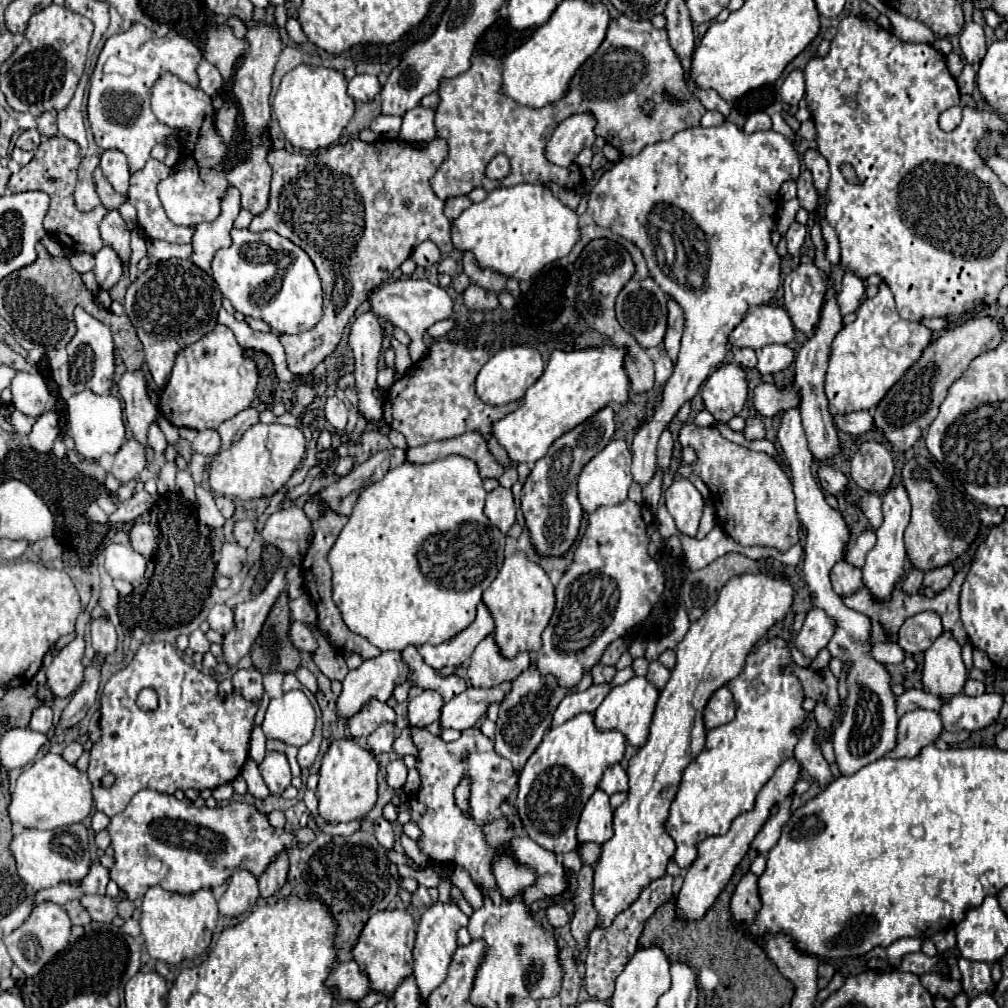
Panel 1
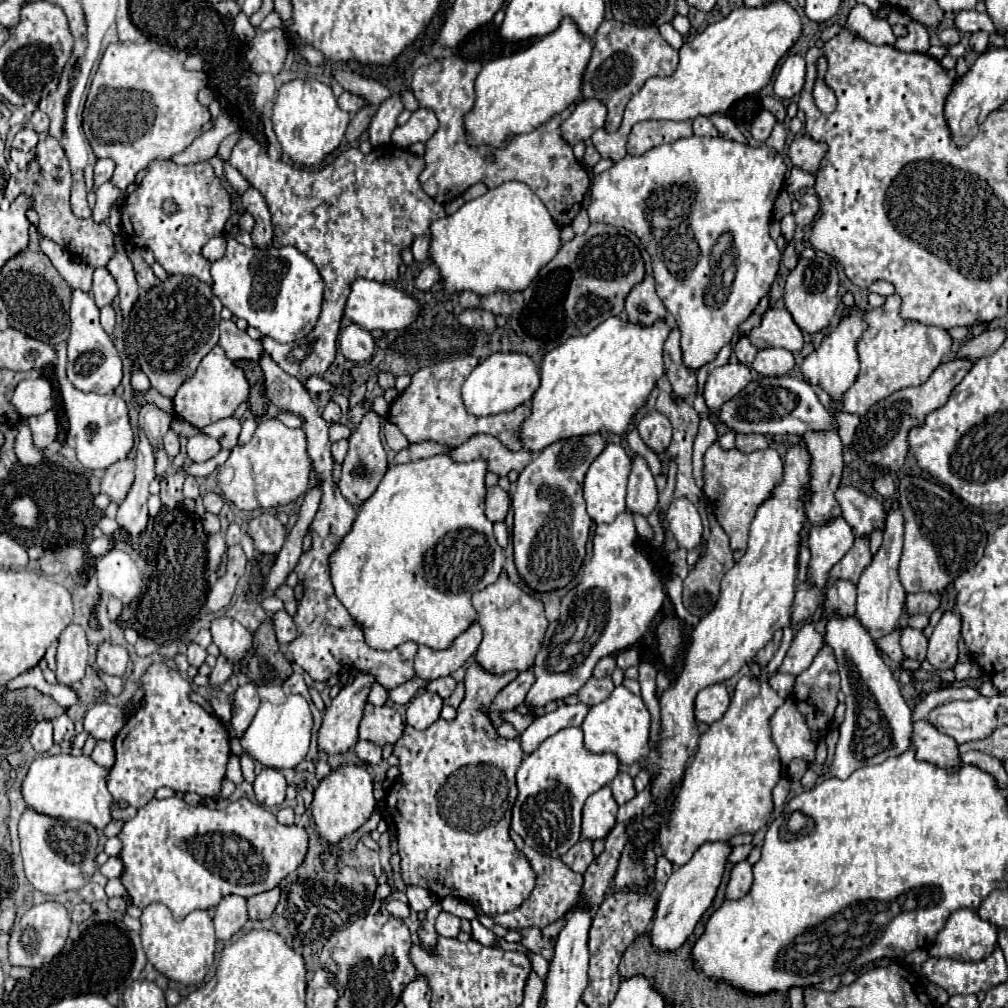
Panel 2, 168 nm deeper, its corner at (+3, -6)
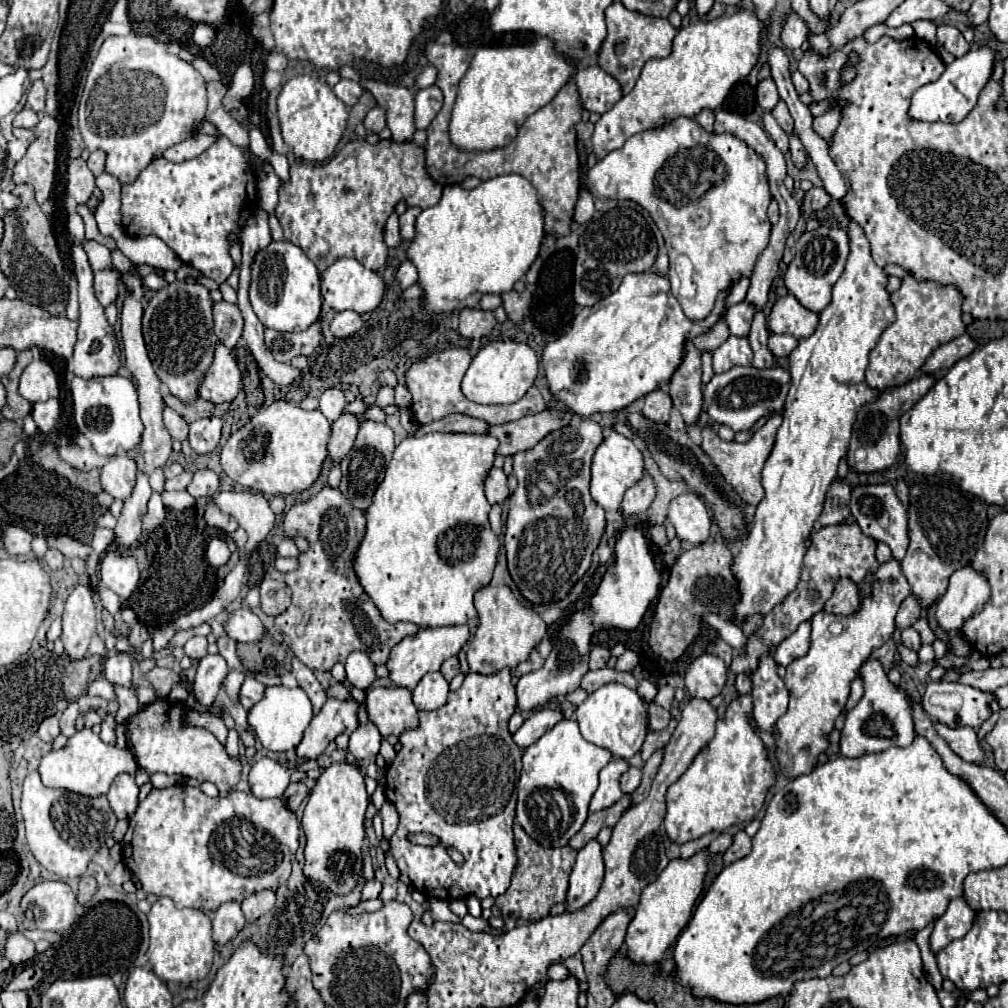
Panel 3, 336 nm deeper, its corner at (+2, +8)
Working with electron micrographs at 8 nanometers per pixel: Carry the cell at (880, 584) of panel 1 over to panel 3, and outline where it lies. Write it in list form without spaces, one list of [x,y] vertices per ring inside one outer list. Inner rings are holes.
[[[890,558],[880,562],[876,570],[868,572],[864,584],[870,586],[870,592],[858,592],[860,606],[850,616],[818,612],[812,622],[810,650],[806,656],[794,660],[786,668],[786,688],[790,692],[790,704],[786,714],[778,720],[778,764],[788,778],[796,778],[814,770],[818,762],[818,754],[828,748],[828,734],[834,728],[834,720],[842,712],[848,696],[850,682],[858,676],[858,668],[862,662],[880,648],[894,632],[894,618],[898,614],[900,602],[910,594],[910,586],[900,572],[900,564]],[[842,622],[844,630],[840,636],[832,636],[828,632],[828,624]]]

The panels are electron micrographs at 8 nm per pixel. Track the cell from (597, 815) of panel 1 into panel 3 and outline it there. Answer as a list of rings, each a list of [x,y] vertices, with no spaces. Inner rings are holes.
[[[612,758],[608,762],[608,766],[604,766],[600,770],[600,786],[594,792],[592,800],[590,800],[590,812],[598,812],[604,810],[608,806],[612,806],[620,796],[620,776],[628,770],[628,762],[622,758]]]

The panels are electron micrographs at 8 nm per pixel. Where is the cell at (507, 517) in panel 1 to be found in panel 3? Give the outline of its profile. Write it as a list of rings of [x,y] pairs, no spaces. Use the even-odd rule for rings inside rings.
[[[492,468],[486,478],[486,498],[490,504],[502,504],[508,498],[506,474],[500,468]]]

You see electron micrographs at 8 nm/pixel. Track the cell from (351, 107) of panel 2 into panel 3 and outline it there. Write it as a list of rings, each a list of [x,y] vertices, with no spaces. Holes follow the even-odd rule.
[[[340,80],[332,90],[346,106],[354,106],[364,92],[362,86],[358,82],[352,82],[352,80]]]

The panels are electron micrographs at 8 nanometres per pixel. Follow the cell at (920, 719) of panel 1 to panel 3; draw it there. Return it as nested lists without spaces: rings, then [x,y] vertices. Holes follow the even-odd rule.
[[[934,722],[934,730],[938,732],[940,738],[944,738],[948,742],[952,752],[958,754],[962,760],[982,764],[984,752],[982,752],[982,748],[978,744],[978,736],[976,736],[974,728],[968,728],[968,726],[950,728],[950,726],[942,724],[942,722]]]

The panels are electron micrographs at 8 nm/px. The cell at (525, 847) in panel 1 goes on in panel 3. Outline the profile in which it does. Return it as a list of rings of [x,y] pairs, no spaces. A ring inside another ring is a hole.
[[[504,668],[496,674],[478,674],[470,672],[464,678],[460,690],[448,694],[448,702],[432,712],[420,712],[418,728],[406,730],[400,734],[400,752],[394,762],[388,766],[384,776],[386,798],[396,806],[400,824],[390,840],[390,852],[394,854],[400,872],[408,874],[412,886],[428,896],[436,896],[440,900],[452,902],[456,898],[464,898],[466,894],[474,894],[482,898],[496,898],[510,888],[510,878],[514,876],[514,866],[518,866],[516,846],[514,846],[514,808],[512,808],[512,792],[520,778],[522,768],[522,750],[512,740],[508,732],[508,720],[516,710],[516,692],[512,686],[510,668]],[[406,834],[436,834],[442,846],[426,848],[414,846],[406,840]],[[444,846],[456,848],[464,856],[464,864],[458,866],[448,856]]]

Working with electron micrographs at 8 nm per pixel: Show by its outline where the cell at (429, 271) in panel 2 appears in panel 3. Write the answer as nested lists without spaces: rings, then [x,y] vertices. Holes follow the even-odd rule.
[[[402,262],[402,266],[396,272],[396,278],[398,278],[402,288],[408,288],[408,286],[418,282],[418,270],[414,270],[412,262]]]

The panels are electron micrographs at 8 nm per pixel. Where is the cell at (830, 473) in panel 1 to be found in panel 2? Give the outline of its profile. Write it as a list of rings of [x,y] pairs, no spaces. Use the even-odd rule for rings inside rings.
[[[841,486],[837,490],[837,502],[841,504],[843,518],[851,526],[855,538],[865,538],[871,536],[873,530],[885,528],[887,512],[877,498],[867,496],[853,486]]]

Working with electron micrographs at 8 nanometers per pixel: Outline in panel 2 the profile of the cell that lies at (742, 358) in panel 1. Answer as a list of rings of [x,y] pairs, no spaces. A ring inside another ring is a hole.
[[[741,336],[739,342],[735,344],[735,356],[739,358],[739,362],[743,362],[743,364],[751,364],[753,358],[755,358],[755,354],[757,354],[757,348],[749,342],[747,336]]]

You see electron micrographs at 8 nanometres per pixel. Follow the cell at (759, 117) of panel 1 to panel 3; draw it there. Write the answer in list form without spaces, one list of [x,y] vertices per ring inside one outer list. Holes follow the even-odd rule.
[[[764,80],[764,82],[758,84],[756,100],[758,100],[758,104],[760,104],[760,108],[762,108],[764,112],[772,112],[772,108],[774,108],[774,106],[778,104],[778,100],[780,100],[774,80]]]

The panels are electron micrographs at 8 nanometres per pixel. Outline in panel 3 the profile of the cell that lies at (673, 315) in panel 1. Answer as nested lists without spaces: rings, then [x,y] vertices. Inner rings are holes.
[[[686,340],[684,358],[670,378],[670,398],[686,424],[696,422],[700,416],[700,408],[702,408],[700,376],[702,376],[700,352],[692,344],[692,340]]]

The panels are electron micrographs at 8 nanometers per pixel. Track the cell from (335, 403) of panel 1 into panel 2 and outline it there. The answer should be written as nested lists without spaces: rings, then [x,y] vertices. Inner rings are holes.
[[[329,402],[323,410],[323,420],[327,424],[335,424],[335,422],[339,422],[339,418],[341,418],[341,408],[335,402]]]

